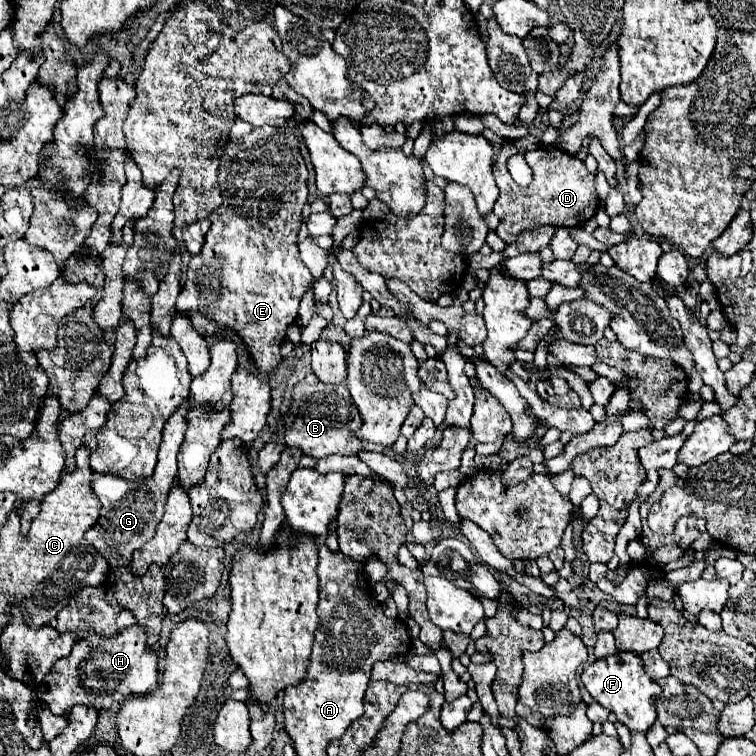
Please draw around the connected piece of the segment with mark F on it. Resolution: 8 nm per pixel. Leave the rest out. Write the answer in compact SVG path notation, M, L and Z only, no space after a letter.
M616 653L606 659L594 661L584 673L582 683L602 707L618 717L630 731L646 733L656 721L656 699L660 697L660 685L644 673L644 665L636 653Z

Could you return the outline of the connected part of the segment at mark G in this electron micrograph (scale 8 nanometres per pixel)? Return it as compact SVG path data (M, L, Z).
M190 399L184 401L184 405L180 405L180 409L164 425L164 437L162 437L162 445L158 453L158 463L156 463L154 475L148 477L146 481L124 481L118 477L94 473L92 489L102 501L102 511L100 511L96 525L86 533L86 541L96 543L96 549L104 557L116 557L114 567L128 565L128 557L132 557L136 549L140 549L148 539L154 537L156 525L160 523L160 517L164 513L168 489L176 483L176 473L178 473L176 455L178 455L178 449L184 441L184 433L188 427L188 419L186 419L188 411L190 411Z

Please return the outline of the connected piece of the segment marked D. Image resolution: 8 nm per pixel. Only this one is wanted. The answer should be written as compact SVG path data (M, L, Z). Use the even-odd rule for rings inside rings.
M508 143L500 149L496 165L494 165L494 179L500 189L500 197L494 205L494 213L500 217L500 225L496 227L496 235L504 243L514 243L520 231L536 229L542 225L554 227L580 227L584 225L598 209L598 193L594 187L596 171L588 171L584 161L574 155L568 155L556 147L538 147L536 151L524 153L526 163L532 167L534 177L528 187L520 187L508 173L506 159L516 155L518 149Z

